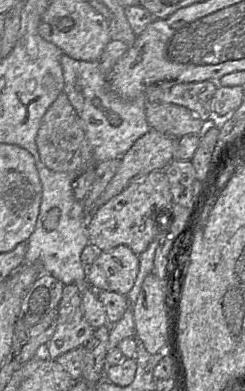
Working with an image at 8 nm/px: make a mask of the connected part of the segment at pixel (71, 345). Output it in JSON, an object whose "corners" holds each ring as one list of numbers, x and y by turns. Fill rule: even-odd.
{"corners":[[76,284,64,286,58,307,58,324,43,351,52,360,75,348,84,347,95,330,85,320,82,312,82,289,83,286]]}

